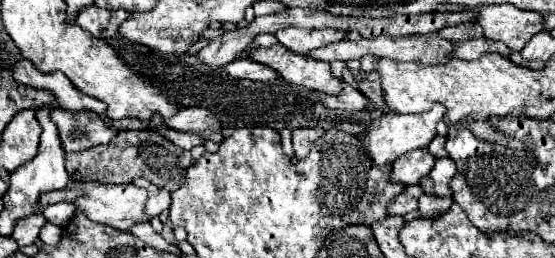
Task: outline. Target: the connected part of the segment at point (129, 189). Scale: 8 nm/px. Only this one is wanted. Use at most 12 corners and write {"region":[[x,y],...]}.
{"region":[[77,182],[67,190],[89,220],[127,230],[147,222],[147,190]]}

